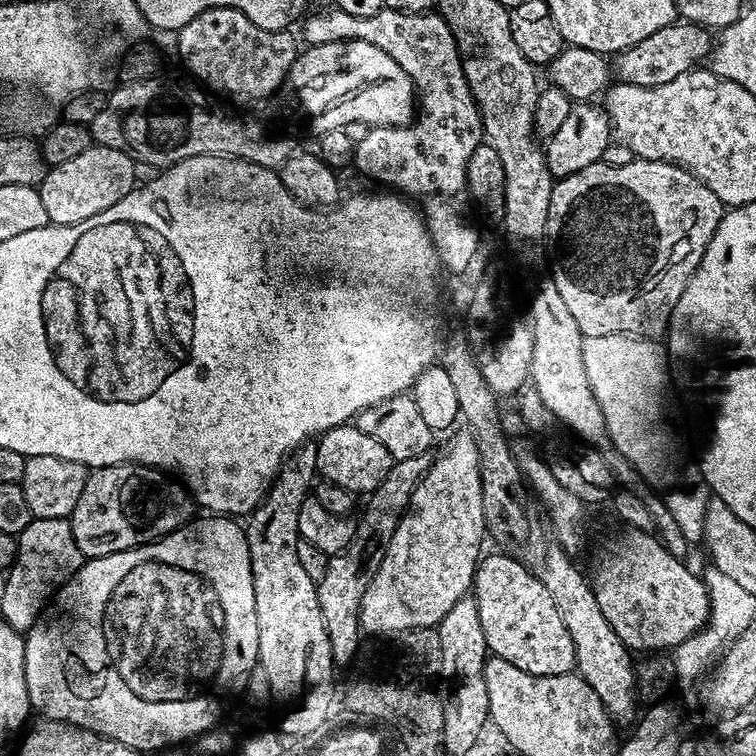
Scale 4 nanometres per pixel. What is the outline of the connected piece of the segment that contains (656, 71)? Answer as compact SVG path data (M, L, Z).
M677 22L650 34L650 38L642 38L642 42L634 42L634 46L615 53L614 76L621 84L647 88L662 86L662 82L674 82L678 74L686 74L691 68L707 61L713 48L714 36L709 29L698 24Z

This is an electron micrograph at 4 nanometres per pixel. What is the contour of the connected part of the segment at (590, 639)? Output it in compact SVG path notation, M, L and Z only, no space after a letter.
M552 542L544 552L544 561L540 565L535 565L534 571L536 577L542 582L542 586L546 586L546 590L550 590L550 598L554 598L554 606L558 606L558 614L562 614L562 623L566 625L566 630L570 630L570 638L574 642L574 654L576 655L575 671L581 676L582 679L590 686L590 690L594 690L594 694L598 694L598 698L602 698L602 706L606 706L606 710L612 715L613 721L617 725L623 726L624 723L635 721L638 716L638 708L636 712L636 700L638 701L638 689L636 686L636 668L634 667L634 660L632 664L633 653L622 642L622 638L618 638L618 634L614 634L614 630L610 626L610 622L606 622L606 614L602 614L602 606L598 606L598 598L594 594L592 585L587 575L583 576L578 569L572 565L573 557L565 552L559 544Z

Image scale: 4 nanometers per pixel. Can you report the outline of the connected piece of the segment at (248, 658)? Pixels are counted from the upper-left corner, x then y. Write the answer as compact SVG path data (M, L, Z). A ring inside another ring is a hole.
M219 514L208 519L212 520L197 519L189 522L183 528L149 544L118 554L89 559L81 564L75 576L55 593L50 611L37 620L33 628L28 629L24 638L28 702L35 711L36 708L40 711L41 717L77 724L79 728L97 732L99 736L135 748L140 754L152 752L155 748L164 748L167 744L180 744L188 739L191 741L213 731L219 725L216 723L219 722L224 707L231 702L232 696L239 692L240 696L247 689L253 669L257 667L258 614L254 610L254 578L250 570L250 550L245 529L241 525L239 528L235 519Z

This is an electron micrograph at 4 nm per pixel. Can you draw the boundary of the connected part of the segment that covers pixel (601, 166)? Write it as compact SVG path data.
M634 158L630 166L610 166L603 162L586 166L586 170L578 170L578 174L561 176L553 183L550 194L550 210L548 211L548 235L546 248L550 253L550 275L554 286L558 286L558 294L566 302L574 322L578 322L578 330L586 336L609 336L610 334L627 334L645 338L660 338L667 333L668 323L672 320L674 306L678 306L678 298L686 290L686 282L694 274L698 262L702 262L702 254L706 254L706 246L710 238L714 238L714 230L718 230L718 222L723 218L726 205L694 174L690 174L677 164L665 160L642 160Z

